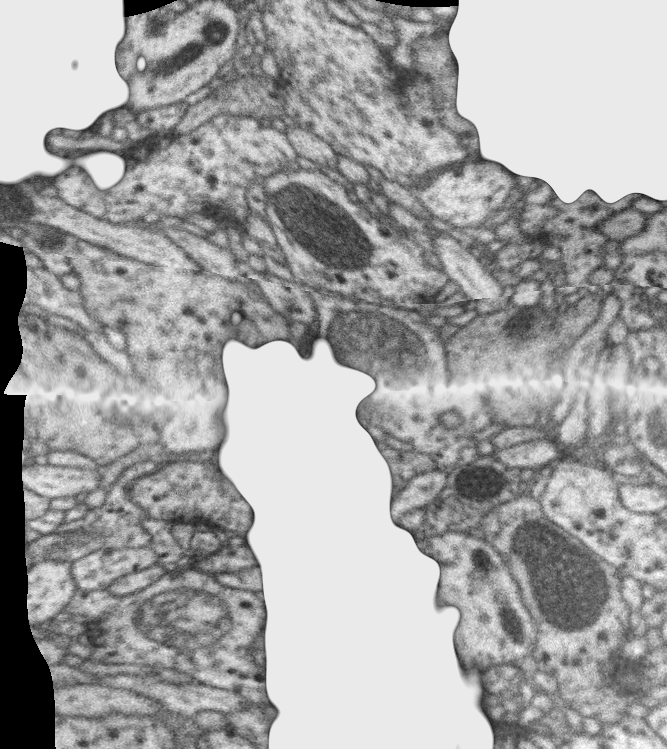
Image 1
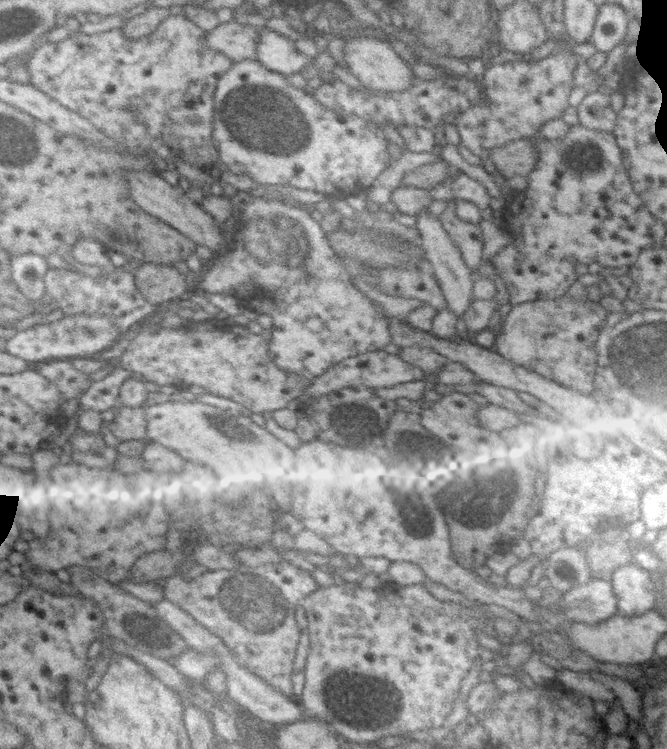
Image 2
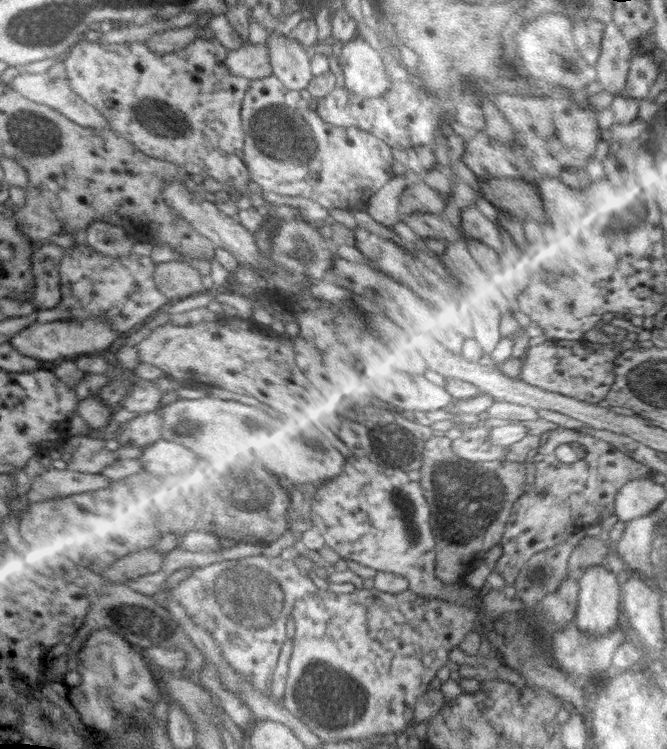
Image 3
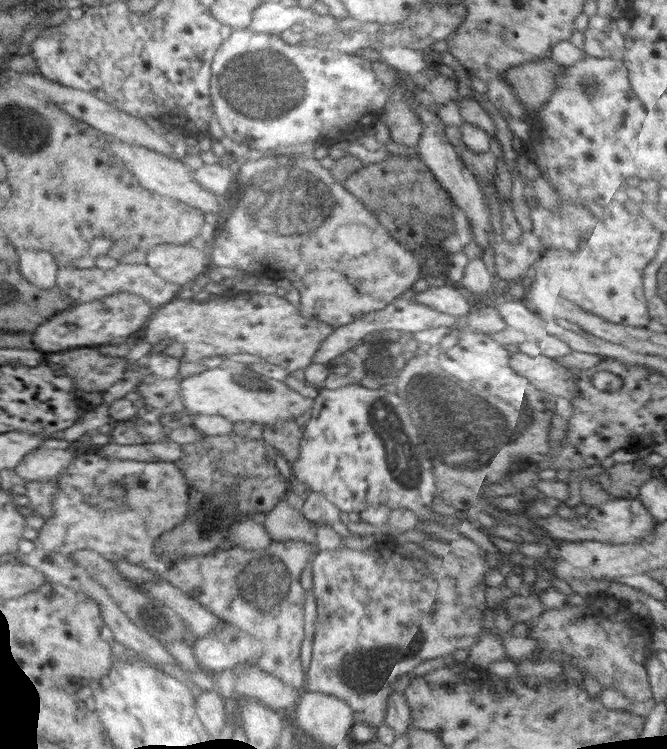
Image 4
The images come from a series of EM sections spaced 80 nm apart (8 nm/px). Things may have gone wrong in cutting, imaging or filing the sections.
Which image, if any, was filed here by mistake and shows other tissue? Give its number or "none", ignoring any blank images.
none

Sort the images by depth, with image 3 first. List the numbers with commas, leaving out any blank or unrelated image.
3, 2, 4, 1

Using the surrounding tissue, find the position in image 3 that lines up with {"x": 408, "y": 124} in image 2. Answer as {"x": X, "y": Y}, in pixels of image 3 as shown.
{"x": 406, "y": 136}

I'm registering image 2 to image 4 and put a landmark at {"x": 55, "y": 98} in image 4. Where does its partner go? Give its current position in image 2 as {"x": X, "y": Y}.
{"x": 42, "y": 115}

